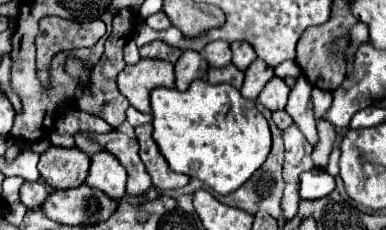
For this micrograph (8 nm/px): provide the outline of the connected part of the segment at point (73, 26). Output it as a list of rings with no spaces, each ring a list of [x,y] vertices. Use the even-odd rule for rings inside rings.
[[[57,16],[44,17],[39,23],[36,37],[38,49],[38,77],[42,83],[48,83],[48,65],[50,59],[60,51],[72,51],[78,47],[92,47],[106,33],[102,19],[90,23],[74,23]]]

